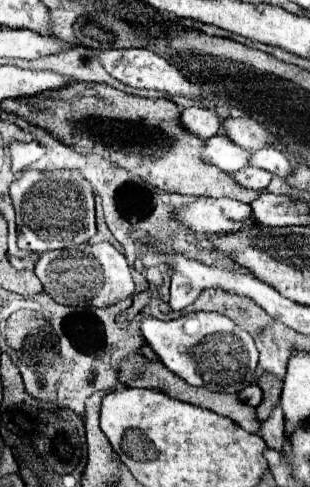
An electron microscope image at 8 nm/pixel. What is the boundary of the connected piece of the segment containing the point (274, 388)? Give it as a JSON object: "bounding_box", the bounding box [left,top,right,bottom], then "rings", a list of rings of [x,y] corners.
{"bounding_box":[256,374,282,422],"rings":[[[262,374],[260,380],[258,380],[258,386],[262,388],[262,402],[256,408],[256,416],[262,422],[262,420],[266,420],[270,416],[274,404],[278,402],[280,390],[282,390],[282,382],[276,376],[272,376],[272,374]]]}

